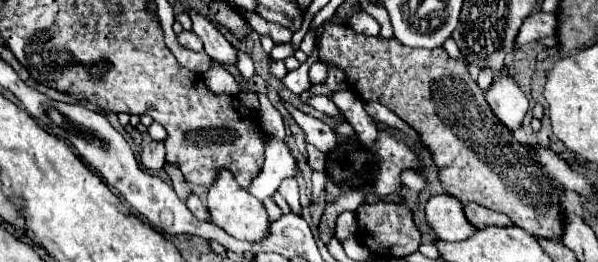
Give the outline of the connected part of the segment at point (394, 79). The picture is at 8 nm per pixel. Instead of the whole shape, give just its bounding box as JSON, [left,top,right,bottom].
[319,22,565,240]

